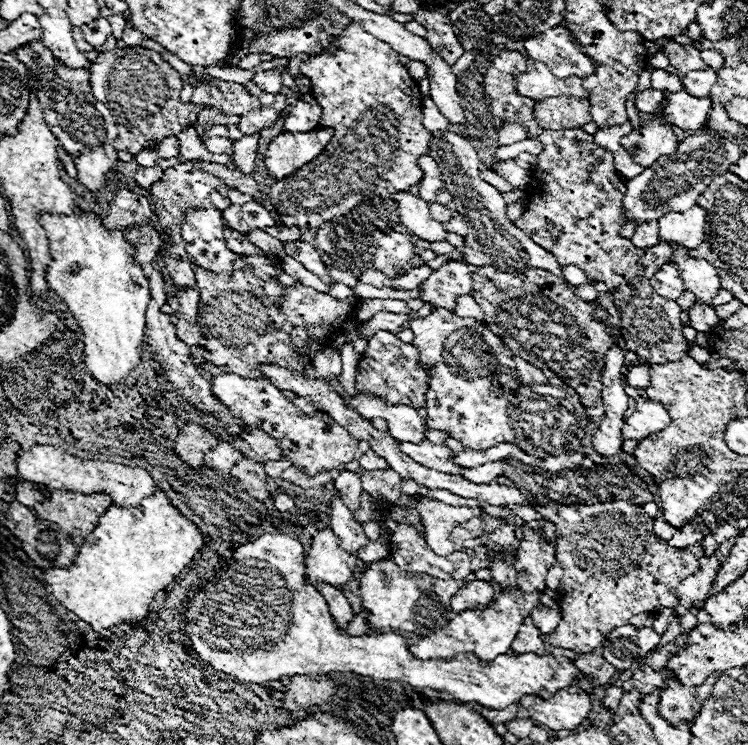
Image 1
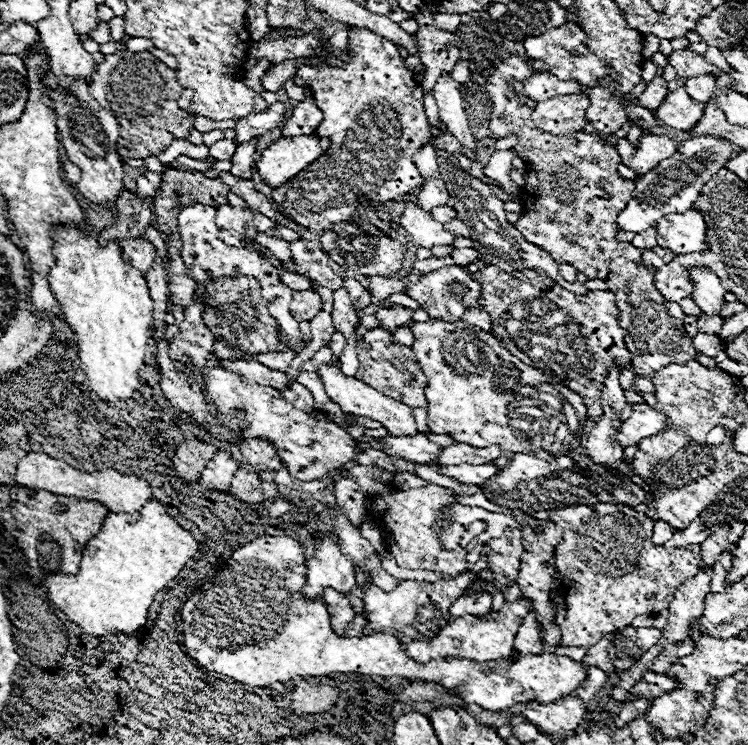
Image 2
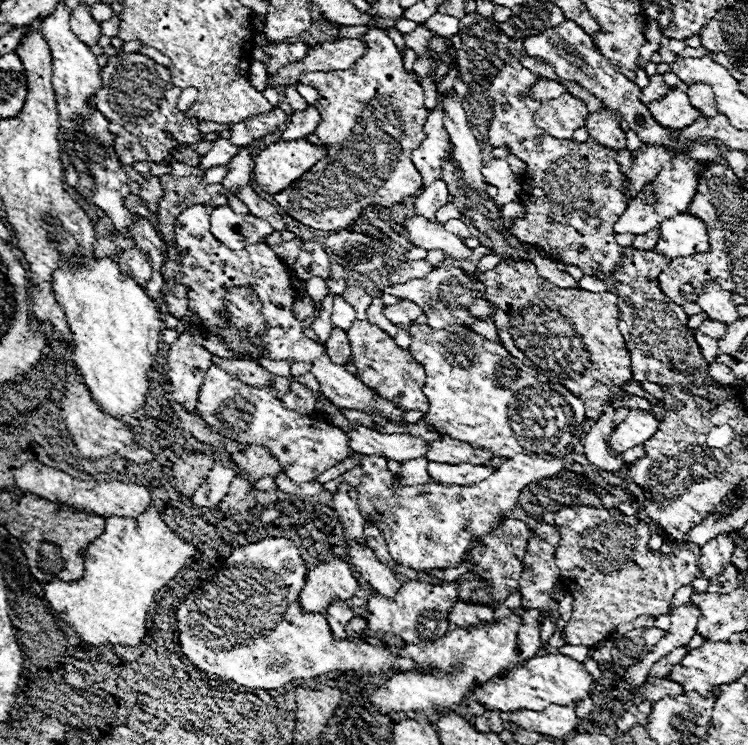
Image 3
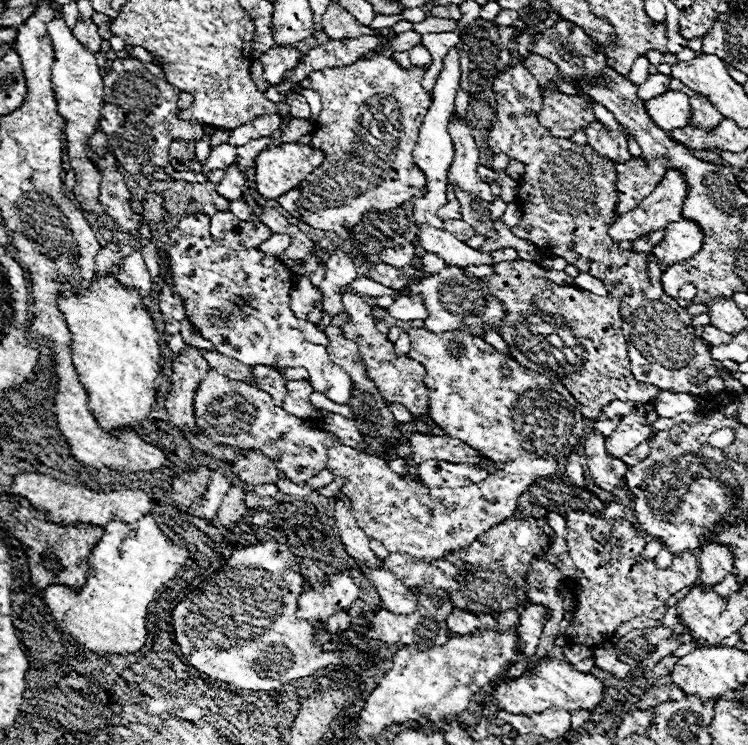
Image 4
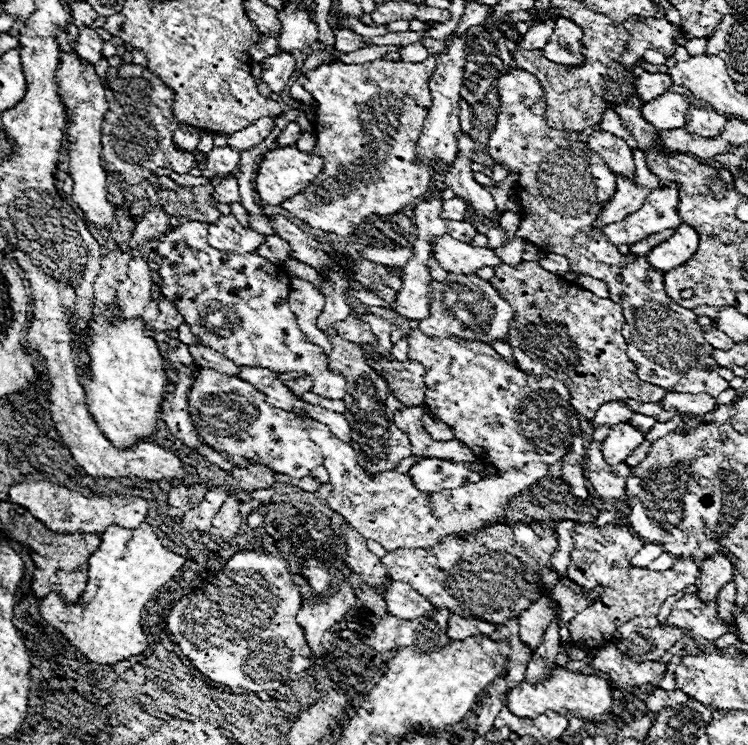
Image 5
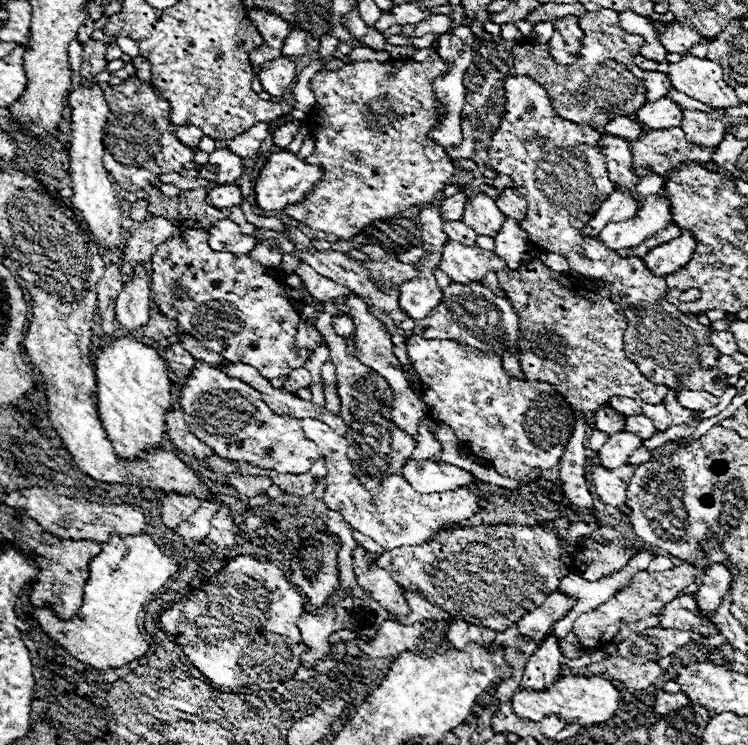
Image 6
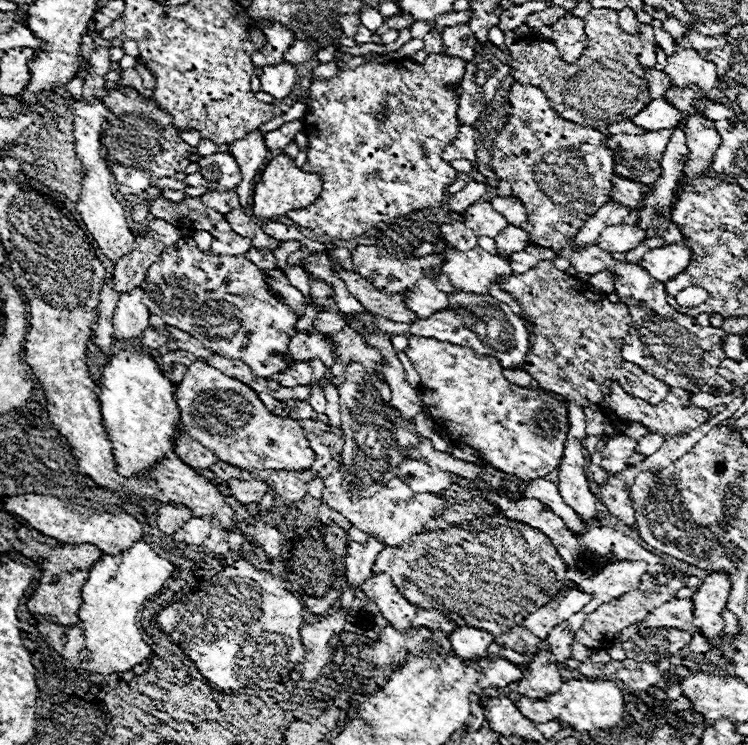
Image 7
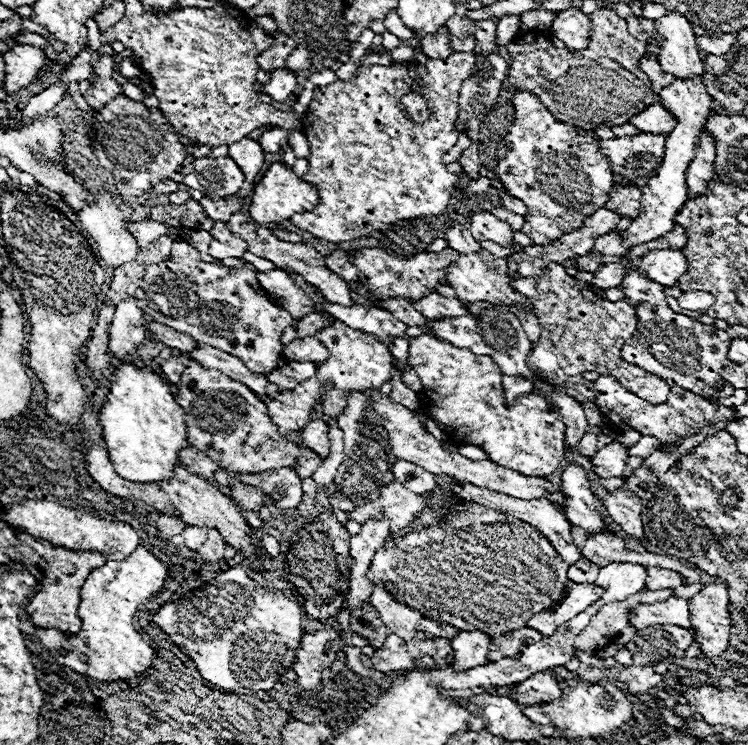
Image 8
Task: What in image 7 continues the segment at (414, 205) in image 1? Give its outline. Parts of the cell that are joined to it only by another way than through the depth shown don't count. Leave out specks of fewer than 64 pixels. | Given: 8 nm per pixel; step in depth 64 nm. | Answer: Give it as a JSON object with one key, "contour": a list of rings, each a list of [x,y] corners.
{"contour":[[[448,246],[442,272],[458,290],[488,294],[488,286],[494,280],[500,280],[500,276],[512,274],[512,268],[500,256],[492,256],[478,246],[468,252]]]}

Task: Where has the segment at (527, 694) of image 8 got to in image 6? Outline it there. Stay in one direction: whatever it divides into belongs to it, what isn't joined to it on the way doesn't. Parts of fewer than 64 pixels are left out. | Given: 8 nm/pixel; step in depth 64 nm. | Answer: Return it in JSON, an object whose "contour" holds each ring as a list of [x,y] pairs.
{"contour":[[[550,636],[544,638],[544,642],[538,646],[538,650],[530,656],[520,688],[528,690],[544,690],[550,684],[554,684],[560,676],[560,662],[558,658],[562,656],[558,640]]]}

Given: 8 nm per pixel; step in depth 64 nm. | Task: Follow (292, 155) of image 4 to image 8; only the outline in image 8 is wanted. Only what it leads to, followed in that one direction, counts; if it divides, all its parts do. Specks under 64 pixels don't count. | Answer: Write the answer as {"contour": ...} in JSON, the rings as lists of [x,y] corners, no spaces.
{"contour":[[[274,162],[266,174],[262,176],[262,180],[254,186],[254,194],[252,194],[252,204],[250,204],[250,216],[258,222],[258,224],[276,224],[280,226],[284,220],[290,220],[290,216],[294,212],[306,212],[312,210],[318,202],[318,188],[308,184],[306,180],[302,180],[300,176],[296,176],[284,162]]]}

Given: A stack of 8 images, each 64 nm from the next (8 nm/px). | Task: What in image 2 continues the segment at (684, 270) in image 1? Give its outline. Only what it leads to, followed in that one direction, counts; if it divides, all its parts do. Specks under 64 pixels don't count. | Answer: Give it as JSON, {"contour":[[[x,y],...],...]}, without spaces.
{"contour":[[[692,268],[690,280],[694,284],[692,298],[706,314],[718,314],[718,310],[726,304],[724,302],[724,288],[720,284],[720,278],[708,270],[708,268]]]}

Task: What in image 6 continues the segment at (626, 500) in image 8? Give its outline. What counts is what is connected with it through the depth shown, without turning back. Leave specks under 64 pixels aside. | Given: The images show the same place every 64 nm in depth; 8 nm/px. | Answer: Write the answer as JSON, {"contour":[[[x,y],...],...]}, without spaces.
{"contour":[[[592,452],[590,456],[590,480],[604,504],[616,506],[624,514],[630,514],[630,508],[626,506],[626,482],[620,480],[618,470],[604,470],[604,466],[600,466],[598,452]]]}

